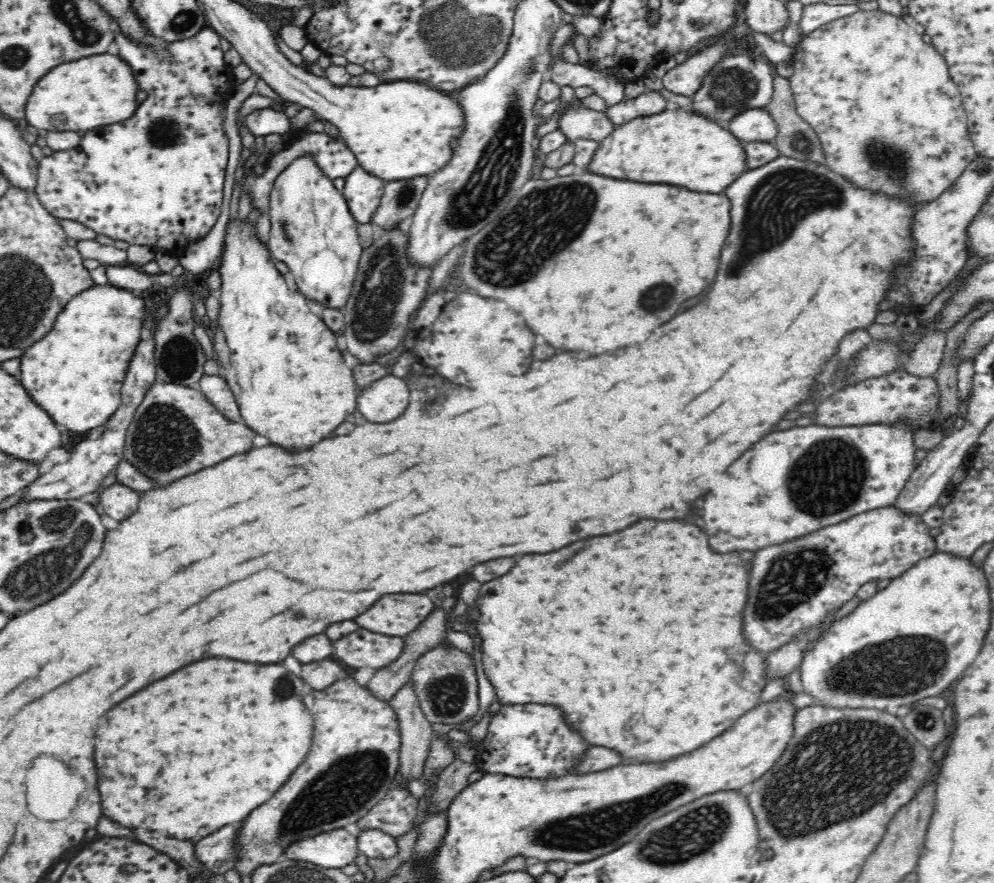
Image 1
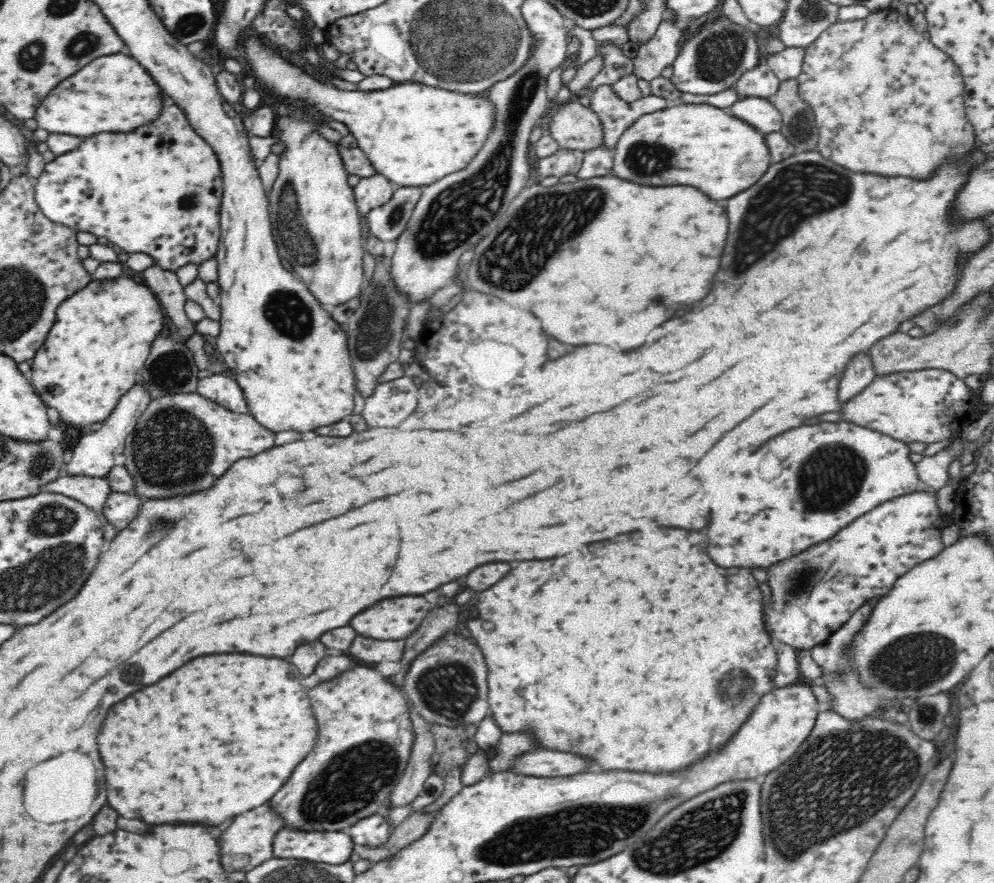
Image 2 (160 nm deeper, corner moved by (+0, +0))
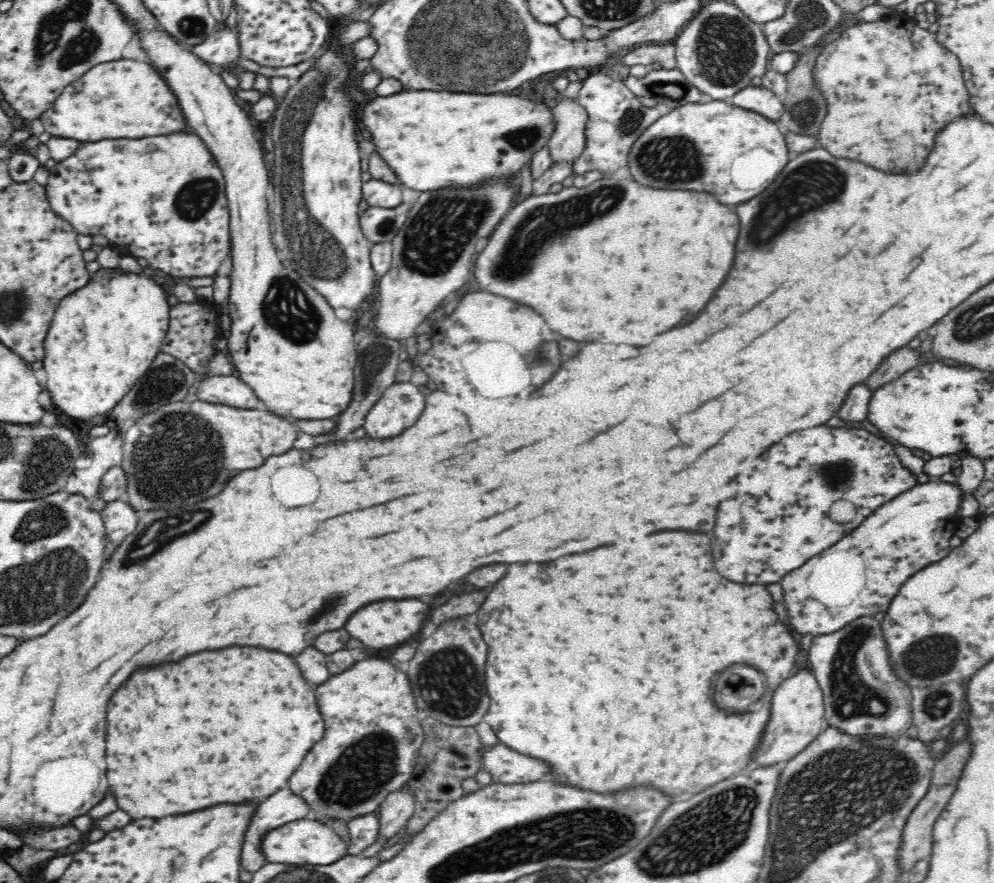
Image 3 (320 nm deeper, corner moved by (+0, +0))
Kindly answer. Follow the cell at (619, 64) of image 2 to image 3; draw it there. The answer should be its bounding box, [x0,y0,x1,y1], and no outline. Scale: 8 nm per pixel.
[623,67,702,110]

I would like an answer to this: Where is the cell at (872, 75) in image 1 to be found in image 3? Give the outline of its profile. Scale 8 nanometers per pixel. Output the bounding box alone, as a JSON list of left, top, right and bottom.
[813,20,970,172]

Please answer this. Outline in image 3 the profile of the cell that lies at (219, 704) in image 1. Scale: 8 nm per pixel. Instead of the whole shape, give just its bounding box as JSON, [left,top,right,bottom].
[106,648,324,818]

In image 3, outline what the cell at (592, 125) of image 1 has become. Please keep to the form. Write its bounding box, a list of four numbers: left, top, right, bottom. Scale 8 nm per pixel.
[547,97,587,164]

